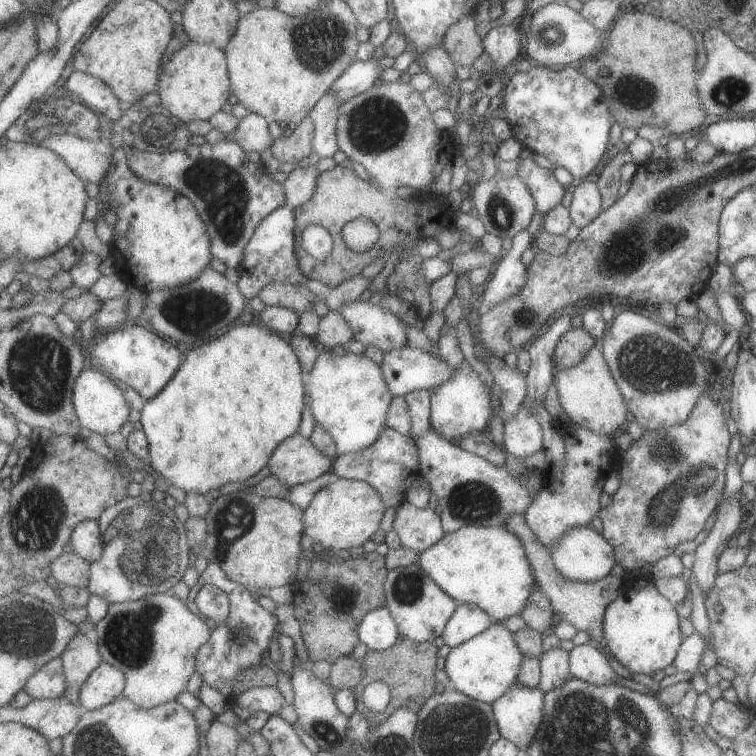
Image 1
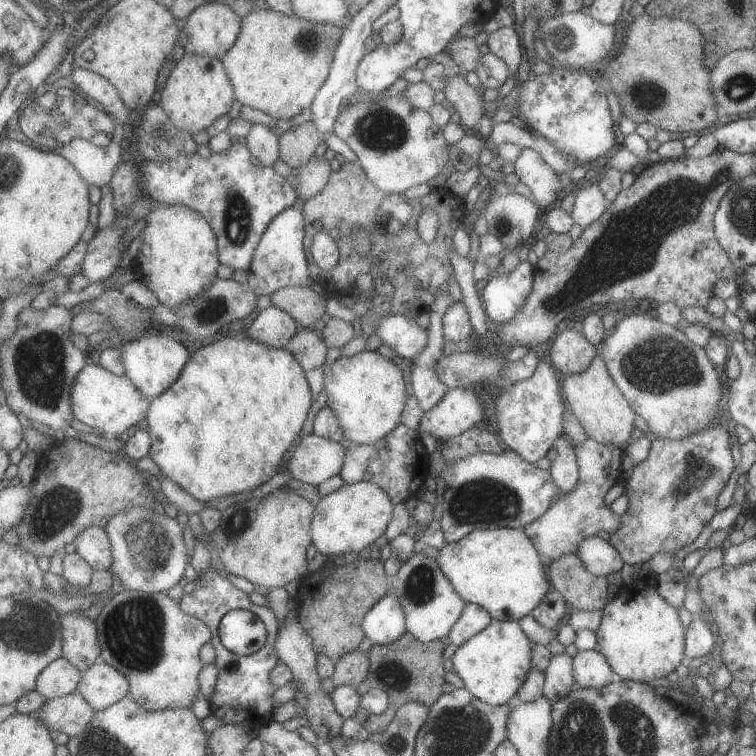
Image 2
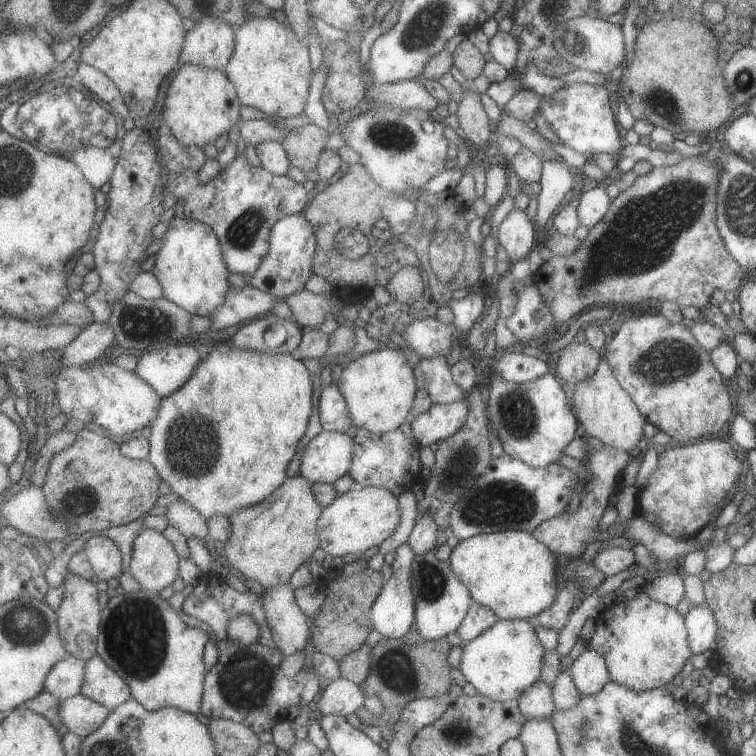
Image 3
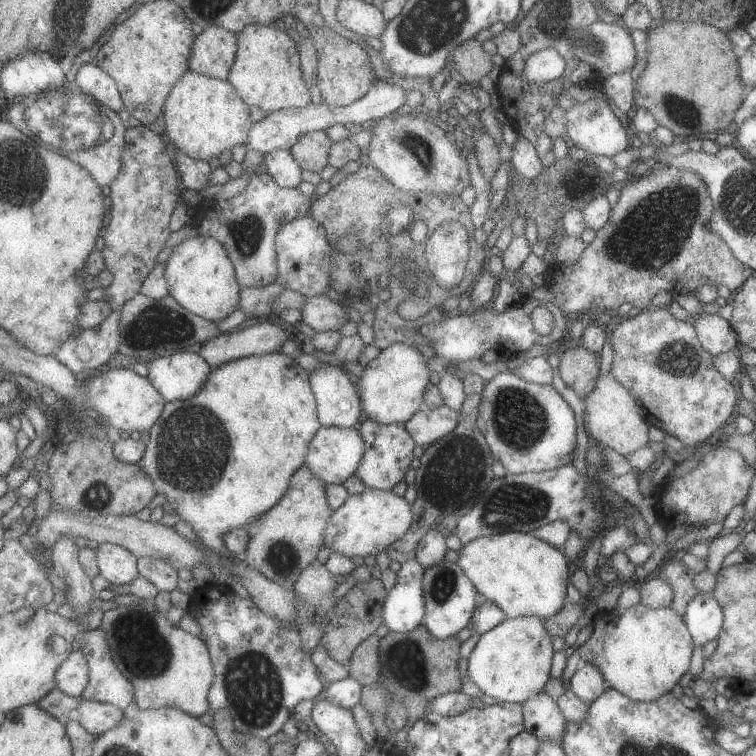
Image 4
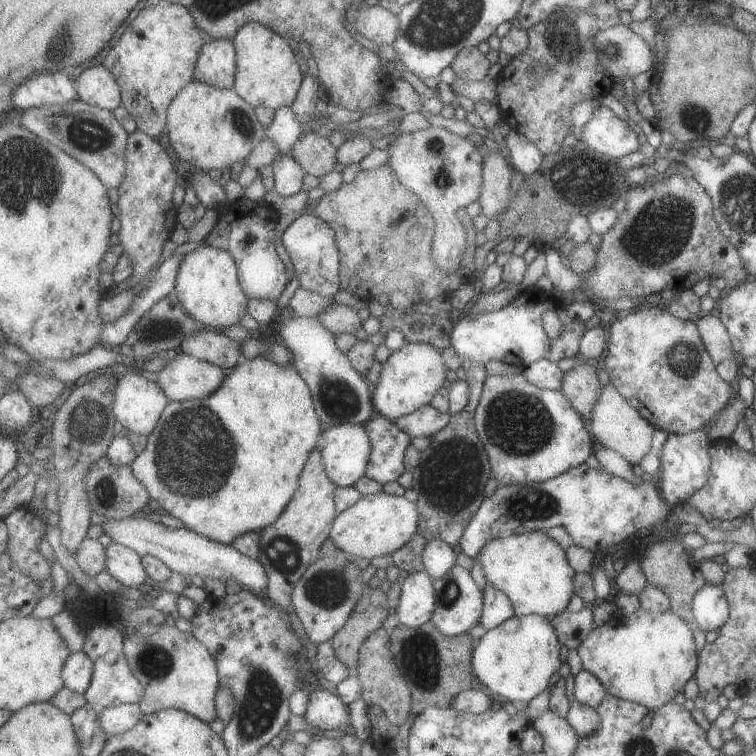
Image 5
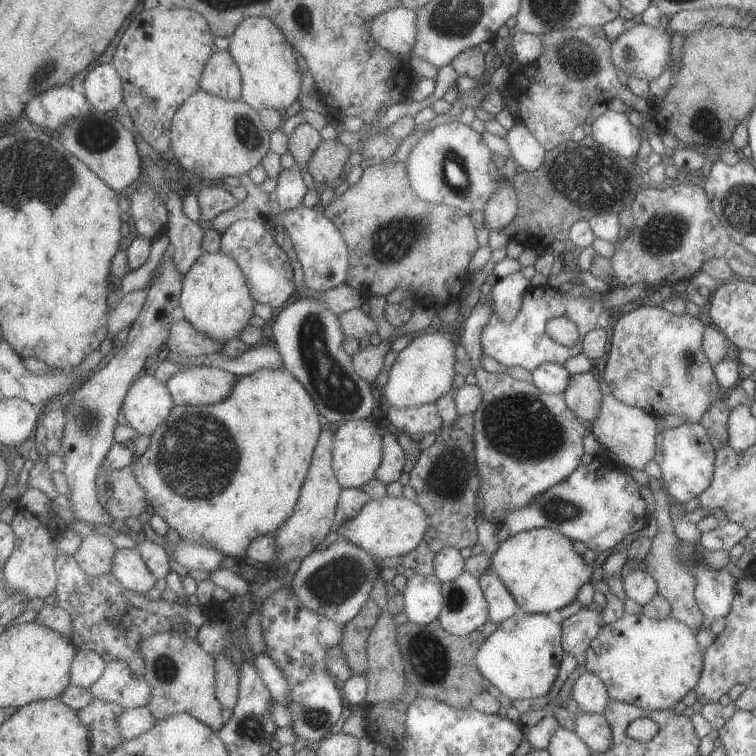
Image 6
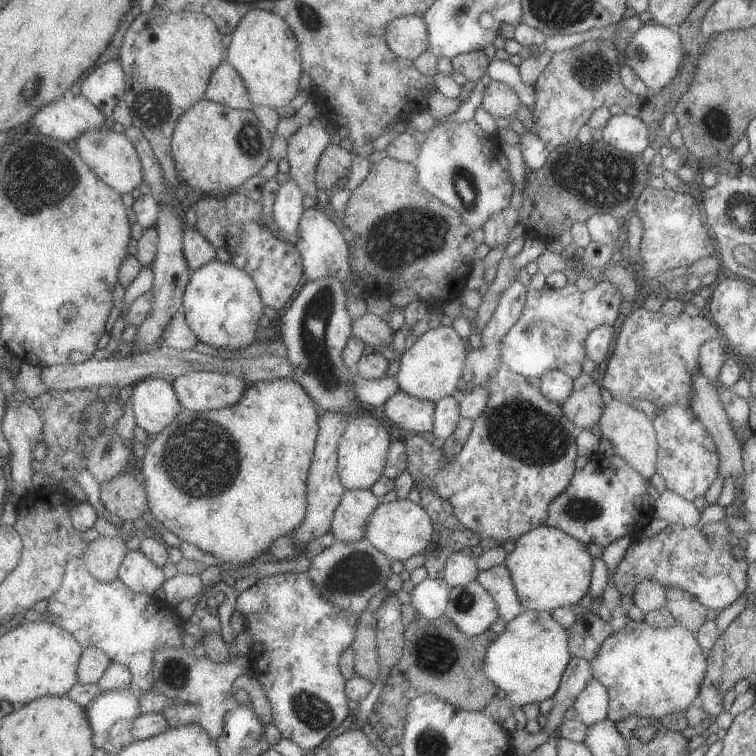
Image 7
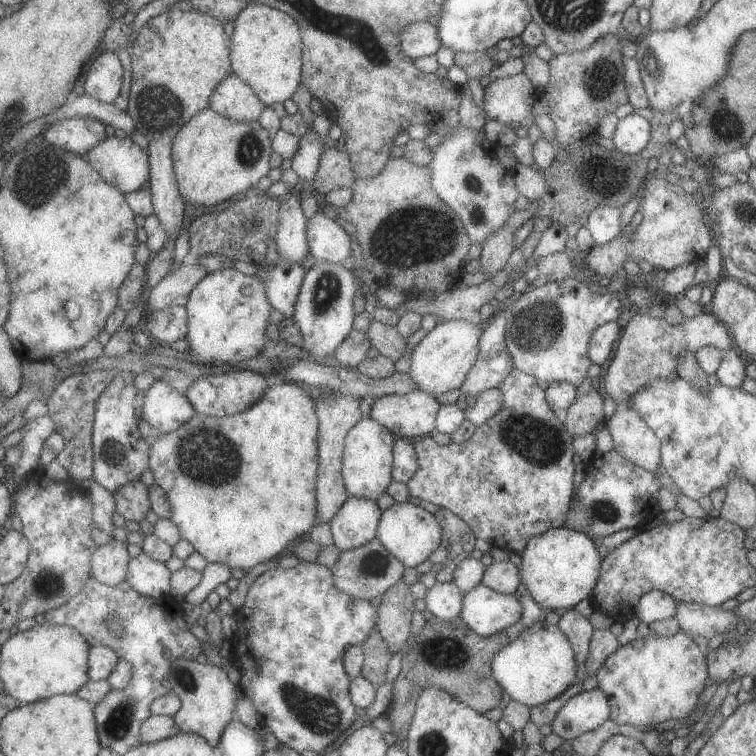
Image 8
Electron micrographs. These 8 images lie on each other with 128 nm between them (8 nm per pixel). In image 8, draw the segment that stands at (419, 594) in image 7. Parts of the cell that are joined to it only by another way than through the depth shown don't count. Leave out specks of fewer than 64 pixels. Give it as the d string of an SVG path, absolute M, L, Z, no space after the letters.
M455 581L437 582L428 592L425 603L433 616L448 621L462 615L465 597L466 594Z

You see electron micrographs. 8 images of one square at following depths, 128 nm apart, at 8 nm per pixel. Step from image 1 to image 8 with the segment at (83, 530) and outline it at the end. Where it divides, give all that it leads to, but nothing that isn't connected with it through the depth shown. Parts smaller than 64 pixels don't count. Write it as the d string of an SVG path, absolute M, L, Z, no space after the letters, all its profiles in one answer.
M143 550L131 559L127 581L137 592L160 599L172 592L172 574L167 563L151 558Z

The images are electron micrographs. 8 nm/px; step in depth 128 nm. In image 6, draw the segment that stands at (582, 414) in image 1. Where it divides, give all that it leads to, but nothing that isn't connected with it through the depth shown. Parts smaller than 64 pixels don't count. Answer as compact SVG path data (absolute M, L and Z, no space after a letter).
M611 393L603 395L597 416L588 424L589 430L612 453L617 461L635 470L644 470L655 452L655 435L658 433L658 418L639 407L618 401Z

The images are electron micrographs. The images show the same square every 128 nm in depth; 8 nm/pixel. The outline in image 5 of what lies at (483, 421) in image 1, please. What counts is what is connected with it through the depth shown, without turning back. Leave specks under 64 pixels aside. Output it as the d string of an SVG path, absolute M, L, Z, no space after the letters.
M431 405L419 408L415 413L403 418L397 419L395 422L405 430L411 438L432 438L435 434L443 431L450 424L452 418L451 412L440 412Z

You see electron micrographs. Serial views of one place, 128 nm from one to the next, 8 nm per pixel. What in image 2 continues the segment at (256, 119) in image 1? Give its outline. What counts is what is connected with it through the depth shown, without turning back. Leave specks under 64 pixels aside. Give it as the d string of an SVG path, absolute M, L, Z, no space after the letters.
M261 123L254 124L245 143L252 150L261 164L272 167L280 158L280 138L277 138L267 126Z

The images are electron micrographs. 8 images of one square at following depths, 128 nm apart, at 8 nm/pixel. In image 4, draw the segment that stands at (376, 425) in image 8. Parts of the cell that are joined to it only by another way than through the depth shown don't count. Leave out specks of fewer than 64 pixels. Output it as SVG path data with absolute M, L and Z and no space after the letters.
M322 426L310 444L307 464L328 485L344 485L356 474L366 454L366 440L359 427L339 428Z

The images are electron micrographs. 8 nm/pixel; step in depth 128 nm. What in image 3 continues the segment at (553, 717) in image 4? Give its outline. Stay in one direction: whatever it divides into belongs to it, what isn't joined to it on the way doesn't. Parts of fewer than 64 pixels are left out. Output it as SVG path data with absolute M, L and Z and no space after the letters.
M540 678L535 684L519 695L518 707L528 719L552 722L552 714L557 710L552 699L552 690Z

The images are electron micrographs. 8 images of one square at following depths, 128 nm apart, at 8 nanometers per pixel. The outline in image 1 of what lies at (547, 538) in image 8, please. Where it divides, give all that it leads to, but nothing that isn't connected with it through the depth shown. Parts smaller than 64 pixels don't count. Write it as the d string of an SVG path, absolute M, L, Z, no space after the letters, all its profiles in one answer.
M470 526L446 534L435 546L420 553L418 562L426 573L445 589L445 592L458 600L459 604L476 604L489 615L493 623L500 623L503 619L509 619L513 615L519 616L537 584L522 542L515 536L515 533L504 526Z

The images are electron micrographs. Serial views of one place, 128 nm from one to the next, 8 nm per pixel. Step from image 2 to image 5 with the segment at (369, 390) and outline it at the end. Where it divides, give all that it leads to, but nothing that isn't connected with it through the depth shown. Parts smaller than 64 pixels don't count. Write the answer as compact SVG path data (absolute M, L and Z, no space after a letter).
M409 343L395 350L387 362L382 363L378 381L373 387L373 406L385 418L396 421L415 413L423 406L431 405L435 394L443 388L447 380L447 364L443 352L433 344Z

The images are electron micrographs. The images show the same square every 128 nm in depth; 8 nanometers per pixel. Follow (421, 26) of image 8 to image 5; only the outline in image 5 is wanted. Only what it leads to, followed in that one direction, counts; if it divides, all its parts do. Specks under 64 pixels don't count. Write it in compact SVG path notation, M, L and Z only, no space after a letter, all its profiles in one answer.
M383 5L357 10L355 20L357 31L378 46L394 46L402 31L398 15Z

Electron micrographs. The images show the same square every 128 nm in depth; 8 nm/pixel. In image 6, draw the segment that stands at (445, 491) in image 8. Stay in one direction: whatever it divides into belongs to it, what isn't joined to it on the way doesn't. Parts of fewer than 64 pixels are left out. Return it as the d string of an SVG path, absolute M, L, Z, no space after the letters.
M479 365L474 372L483 391L483 404L475 412L475 450L478 473L482 478L476 496L476 514L498 527L507 511L525 508L550 486L565 480L577 468L584 453L582 436L589 430L567 408L560 395L548 395L531 382L511 372L490 373Z

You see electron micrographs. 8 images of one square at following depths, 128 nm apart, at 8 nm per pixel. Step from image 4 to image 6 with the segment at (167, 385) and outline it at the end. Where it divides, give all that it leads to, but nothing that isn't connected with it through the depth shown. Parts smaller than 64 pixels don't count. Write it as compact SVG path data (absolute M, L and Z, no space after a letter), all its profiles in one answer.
M203 365L189 367L188 370L180 371L169 378L168 387L174 396L175 404L182 405L212 405L227 400L234 391L239 377L235 373L227 372L219 367Z

